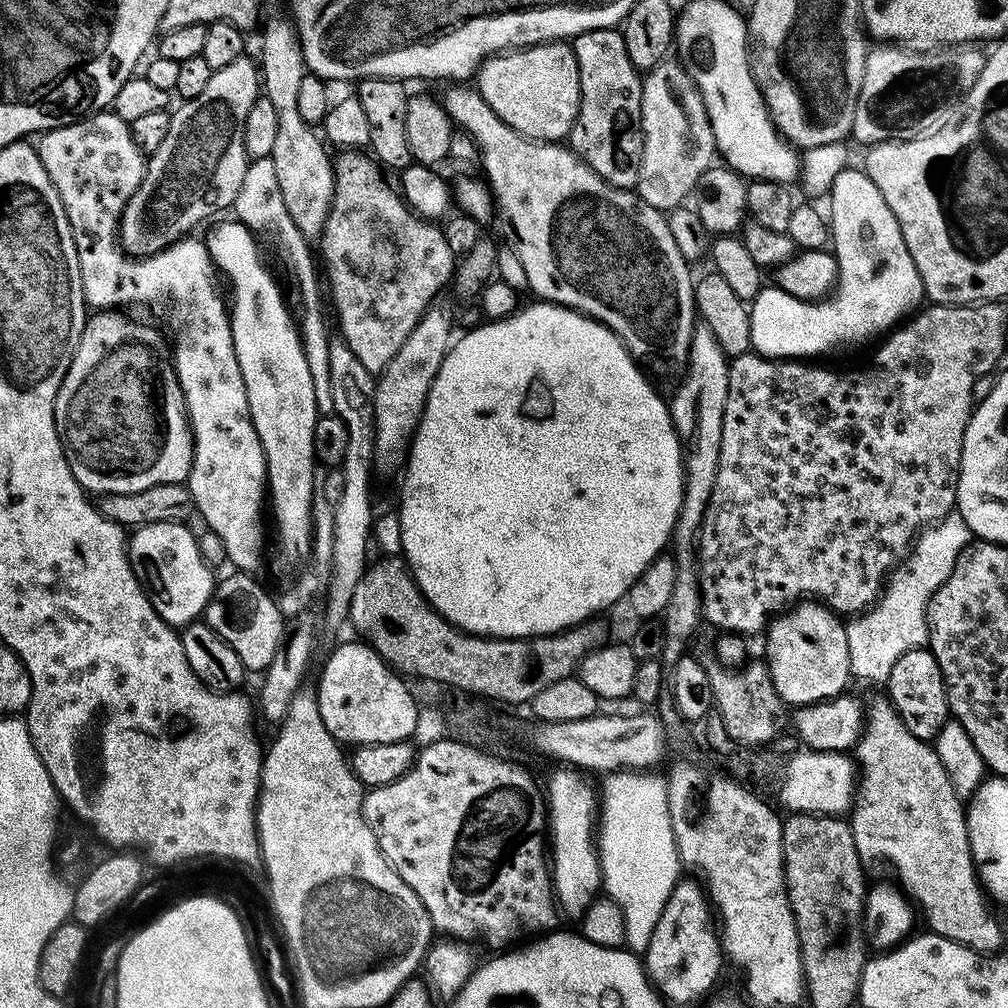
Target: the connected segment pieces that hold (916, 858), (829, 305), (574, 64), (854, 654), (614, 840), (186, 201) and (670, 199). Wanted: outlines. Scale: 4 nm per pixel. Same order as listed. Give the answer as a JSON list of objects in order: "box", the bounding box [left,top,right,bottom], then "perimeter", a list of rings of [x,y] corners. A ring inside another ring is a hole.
[{"box":[850,694,1004,954],"perimeter":[[[880,694],[866,704],[864,732],[854,749],[854,763],[858,769],[858,783],[854,803],[850,809],[854,845],[865,865],[889,864],[900,879],[899,887],[905,897],[924,915],[931,931],[942,938],[950,938],[975,952],[996,954],[1004,944],[1004,932],[1000,924],[988,913],[989,901],[976,875],[976,863],[972,861],[972,847],[968,837],[968,818],[961,797],[952,788],[951,780],[939,760],[935,747],[927,740],[914,738],[896,713],[887,695]],[[892,768],[896,779],[896,832],[880,832],[876,821],[876,776]]]},{"box":[746,167,925,358],"perimeter":[[[859,167],[841,168],[832,183],[831,200],[830,244],[836,257],[835,289],[823,300],[799,300],[781,288],[761,287],[760,293],[751,301],[752,317],[748,320],[748,328],[746,324],[746,332],[752,335],[751,347],[762,356],[820,358],[823,352],[832,352],[843,344],[875,341],[897,327],[909,314],[915,313],[921,307],[920,300],[925,299],[924,283],[914,266],[914,258],[910,258],[910,250],[902,238],[898,218],[894,218],[890,206],[886,206],[886,198],[882,198],[878,186],[870,182],[867,174]]]},{"box":[478,42,580,142],"perimeter":[[[545,42],[531,46],[520,46],[503,54],[492,54],[485,59],[478,69],[478,91],[480,97],[506,122],[515,132],[527,136],[530,140],[560,142],[572,130],[572,124],[580,113],[580,75],[578,62],[571,47],[564,42]]]},{"box":[846,514,972,685],"perimeter":[[[959,514],[944,517],[943,521],[929,527],[915,541],[913,551],[909,553],[906,566],[897,567],[889,577],[881,598],[866,613],[853,617],[846,625],[847,645],[850,649],[852,675],[855,679],[883,685],[887,683],[890,670],[898,658],[911,649],[921,648],[928,641],[928,602],[938,588],[949,577],[954,562],[964,545],[971,543],[972,535]]]},{"box":[597,770,682,954],"perimeter":[[[625,770],[622,772],[616,772],[616,773],[609,773],[603,780],[605,780],[602,784],[602,786],[600,785],[600,811],[598,814],[598,831],[597,831],[597,856],[600,859],[600,871],[601,871],[601,883],[602,883],[602,888],[603,891],[607,894],[607,897],[611,900],[614,900],[616,902],[618,902],[618,904],[620,906],[622,906],[622,914],[623,917],[626,918],[626,938],[627,938],[627,942],[626,942],[626,946],[633,952],[636,954],[642,954],[646,948],[646,946],[649,945],[650,942],[650,936],[651,934],[653,934],[654,932],[654,928],[655,926],[657,926],[657,922],[658,922],[658,918],[661,917],[662,914],[662,909],[665,906],[665,902],[666,902],[666,898],[668,898],[670,896],[670,894],[673,892],[673,888],[676,885],[676,883],[679,883],[680,880],[680,875],[679,872],[682,872],[682,865],[680,863],[680,858],[677,854],[677,844],[674,842],[674,834],[673,834],[673,827],[670,824],[670,812],[669,812],[669,803],[666,799],[666,790],[667,790],[667,781],[660,775],[660,777],[656,776],[657,773],[654,772],[645,772],[642,770],[638,770],[638,771],[632,771],[632,770]]]},{"box":[118,54,262,257],"perimeter":[[[245,54],[239,56],[234,62],[230,62],[230,66],[222,66],[222,70],[213,72],[210,83],[206,85],[206,90],[202,94],[198,94],[192,100],[183,101],[177,112],[171,113],[172,121],[170,122],[170,130],[166,130],[166,139],[162,142],[162,146],[158,146],[158,150],[154,150],[147,157],[146,167],[144,169],[144,177],[138,186],[138,190],[134,190],[134,194],[128,199],[128,204],[124,207],[124,213],[120,215],[118,221],[118,240],[121,245],[133,257],[153,256],[155,252],[161,252],[163,248],[169,248],[170,245],[178,239],[187,237],[191,228],[199,226],[203,220],[211,218],[215,212],[220,212],[223,208],[231,209],[238,198],[238,190],[242,190],[242,178],[246,178],[246,170],[250,163],[250,157],[246,150],[246,142],[244,141],[244,131],[246,130],[246,118],[250,114],[250,110],[254,106],[254,102],[262,92],[261,69],[258,67],[257,61],[250,58],[251,55]]]},{"box":[636,58,716,212],"perimeter":[[[669,58],[654,66],[652,71],[643,77],[642,83],[643,154],[636,190],[648,205],[663,212],[672,212],[685,203],[684,198],[687,194],[689,197],[695,189],[698,178],[713,165],[716,139],[705,104],[702,102],[702,94],[679,59]]]}]

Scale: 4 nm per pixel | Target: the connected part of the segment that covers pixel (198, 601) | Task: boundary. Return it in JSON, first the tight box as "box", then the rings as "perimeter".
{"box":[127,522,218,630],"perimeter":[[[158,522],[147,524],[135,529],[127,537],[128,560],[132,563],[132,569],[137,578],[140,579],[140,586],[144,593],[150,598],[154,610],[170,625],[170,627],[183,630],[189,624],[195,624],[204,615],[204,607],[212,597],[218,583],[217,577],[212,577],[213,569],[202,558],[200,547],[196,545],[196,536],[191,532],[188,524],[171,524],[170,522]]]}

